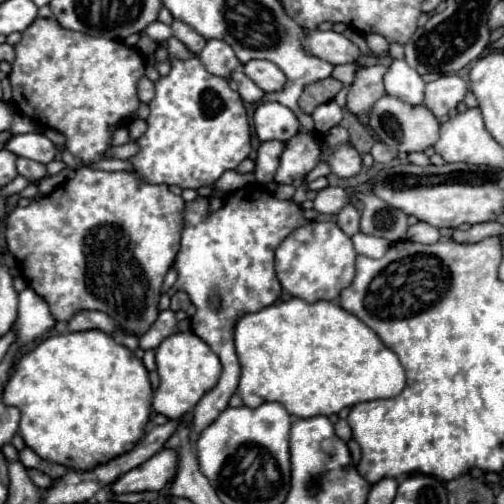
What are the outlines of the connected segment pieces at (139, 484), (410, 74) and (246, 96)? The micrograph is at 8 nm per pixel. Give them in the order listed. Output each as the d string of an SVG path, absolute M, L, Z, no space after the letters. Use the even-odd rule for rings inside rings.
M162 449L146 463L138 465L116 483L112 483L114 493L144 493L144 491L164 491L166 485L178 473L178 453L174 449Z
M404 59L393 60L384 76L385 91L392 97L402 99L408 105L422 105L424 81L416 69L406 65Z
M236 69L230 77L238 83L238 93L240 93L240 97L242 97L246 103L254 103L254 101L258 101L258 99L264 95L264 91L262 91L256 83L252 83L240 69Z

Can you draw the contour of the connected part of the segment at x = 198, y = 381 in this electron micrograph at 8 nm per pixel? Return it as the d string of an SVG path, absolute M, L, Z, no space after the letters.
M192 331L166 337L156 349L156 365L160 375L160 387L154 393L152 407L156 413L166 415L168 419L180 419L182 415L190 413L198 405L198 401L218 383L222 373L222 365L218 357Z

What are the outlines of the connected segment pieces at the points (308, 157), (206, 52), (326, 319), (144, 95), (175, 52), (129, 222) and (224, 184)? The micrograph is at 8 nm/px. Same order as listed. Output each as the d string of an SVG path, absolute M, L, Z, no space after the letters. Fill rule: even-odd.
M300 131L298 135L294 135L282 157L280 157L280 167L274 175L276 183L292 183L294 177L300 177L302 173L312 171L320 161L320 149L316 139L312 139L312 135Z
M210 39L198 57L206 65L206 71L218 77L228 77L240 65L232 47L220 39Z
M302 299L278 301L262 311L246 313L236 323L234 345L242 365L238 393L246 407L254 409L266 401L276 401L282 403L292 417L300 419L316 415L328 417L362 401L396 397L406 385L404 367L398 365L398 357L382 341L378 347L378 341L378 335L366 323L344 311L340 305L332 305L330 301L310 305ZM338 357L358 357L358 365L326 365L326 361L338 361Z
M142 77L138 81L138 97L144 103L150 103L154 99L154 83L148 77Z
M170 37L170 39L168 39L166 49L170 51L172 57L178 57L178 59L190 59L190 57L194 57L194 53L190 53L190 51L186 49L186 45L182 45L182 41L178 41L176 37Z
M78 167L76 175L70 181L62 183L60 187L56 187L50 195L46 195L42 199L36 199L28 207L16 207L8 215L8 219L6 219L6 241L8 241L8 251L22 265L22 275L24 275L26 283L40 297L44 297L44 301L50 305L50 311L52 311L56 321L68 321L70 313L76 313L78 309L94 309L94 311L102 311L110 319L114 319L118 329L128 331L132 335L136 335L136 337L142 337L154 325L154 321L156 321L156 317L160 313L158 305L160 305L160 295L162 295L162 283L164 283L166 271L174 263L174 257L176 257L176 253L180 249L180 237L182 237L184 225L186 225L186 221L184 221L184 199L180 195L174 195L168 185L148 183L142 177L138 177L136 173L128 173L128 171L110 173L110 171L90 169L90 167Z
M226 171L218 181L216 181L216 189L224 191L224 193L232 193L236 189L242 189L250 183L256 183L256 175L254 173L236 173L236 171Z

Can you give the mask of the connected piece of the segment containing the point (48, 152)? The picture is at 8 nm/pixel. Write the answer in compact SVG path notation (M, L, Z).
M34 133L14 135L6 143L6 149L16 153L18 157L26 157L40 163L50 163L56 155L56 147L46 135L34 135Z

